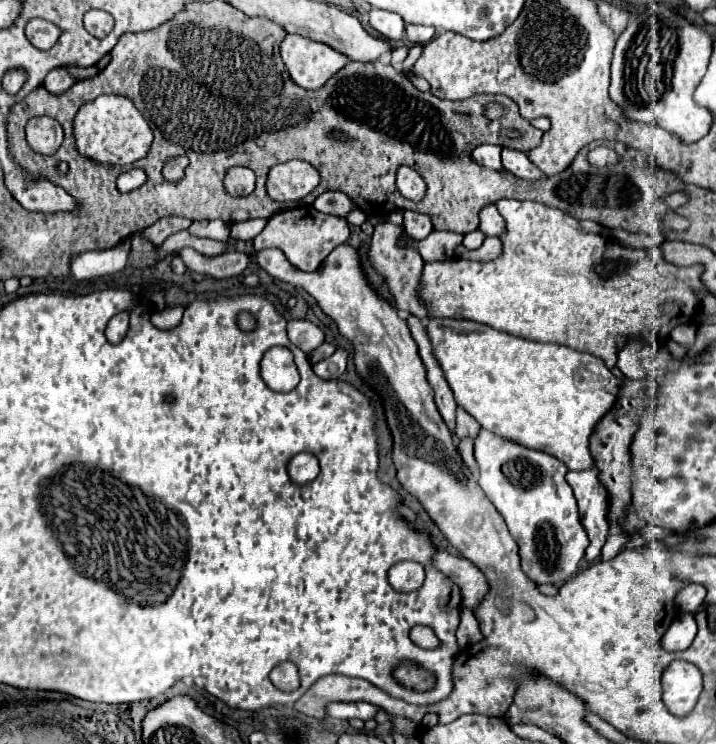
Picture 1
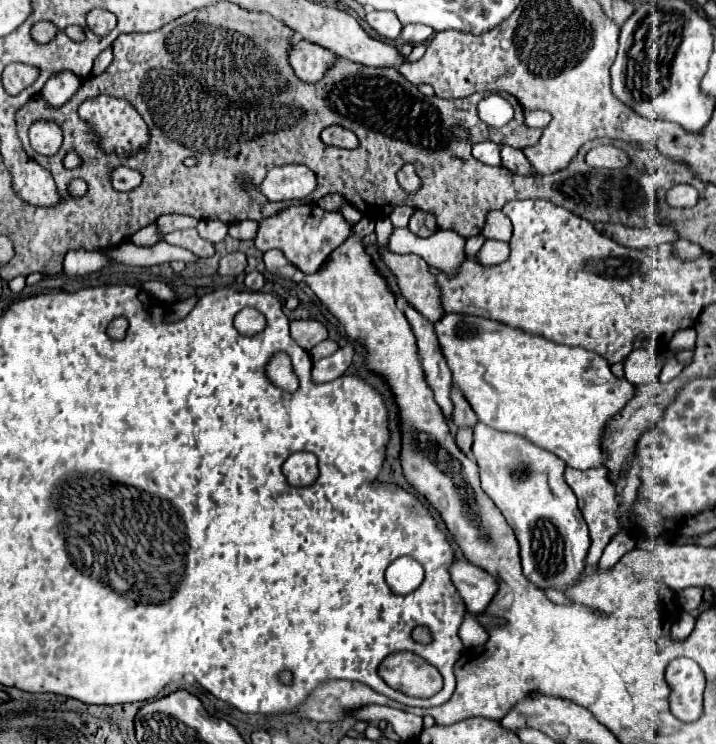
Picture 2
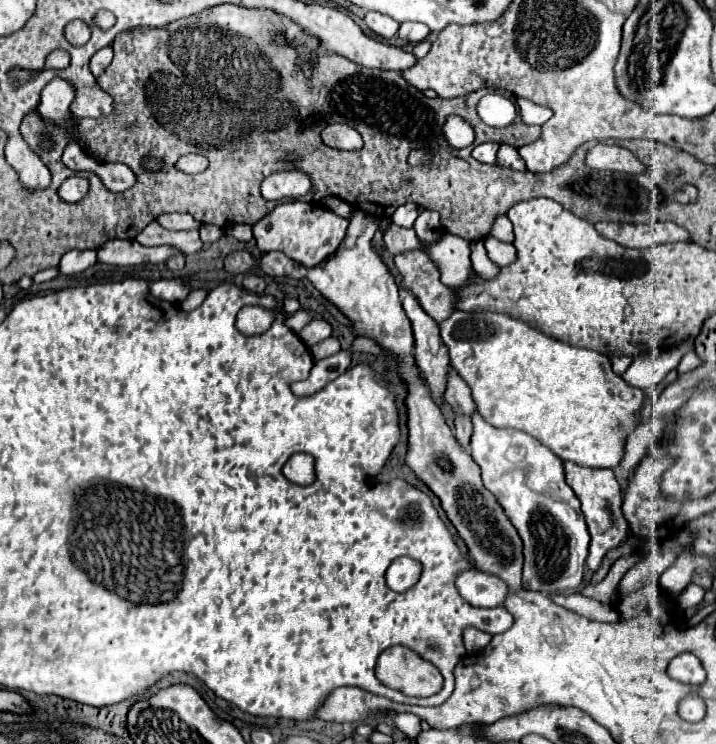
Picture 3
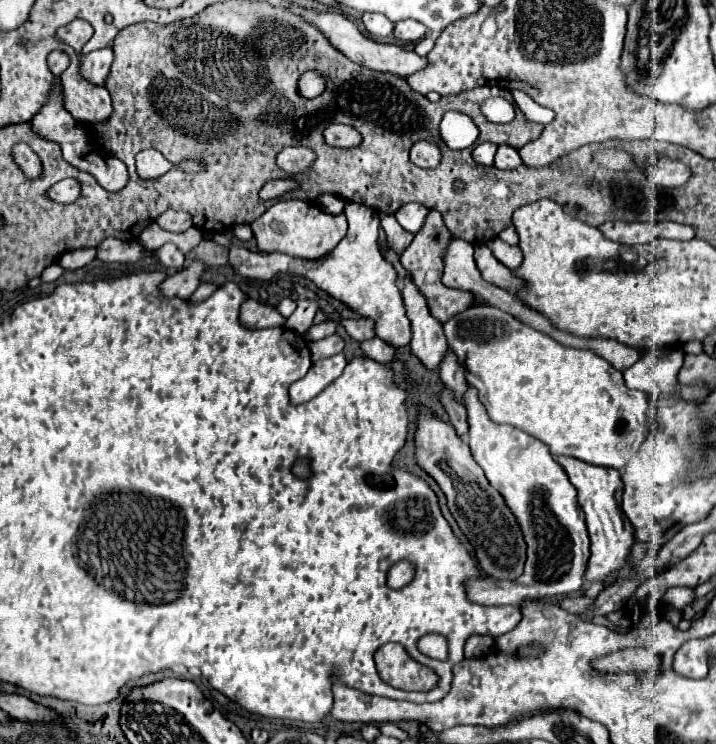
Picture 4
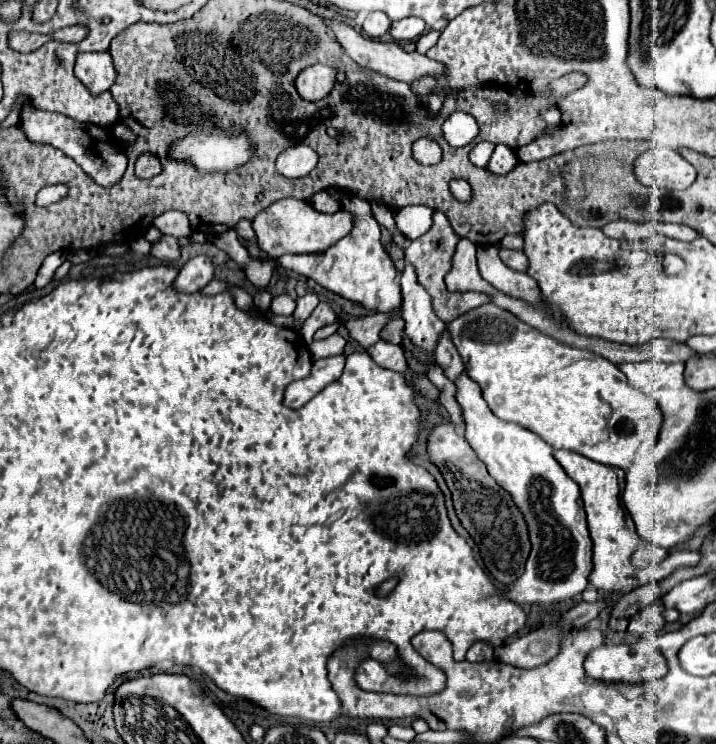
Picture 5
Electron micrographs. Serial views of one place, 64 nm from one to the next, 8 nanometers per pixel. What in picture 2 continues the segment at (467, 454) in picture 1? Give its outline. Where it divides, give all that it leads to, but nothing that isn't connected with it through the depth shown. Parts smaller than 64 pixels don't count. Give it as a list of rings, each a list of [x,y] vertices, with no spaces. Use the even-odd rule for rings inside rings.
[[[458,428],[456,444],[462,448],[462,452],[470,454],[470,448],[472,448],[472,428]]]

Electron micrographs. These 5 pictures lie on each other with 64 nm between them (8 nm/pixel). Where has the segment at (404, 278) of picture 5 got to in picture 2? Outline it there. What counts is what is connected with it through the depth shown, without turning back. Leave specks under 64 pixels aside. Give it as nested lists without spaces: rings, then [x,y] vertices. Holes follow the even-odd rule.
[[[410,304],[404,306],[404,314],[414,330],[416,342],[418,342],[418,356],[422,362],[424,378],[428,386],[434,392],[436,404],[442,408],[444,416],[452,416],[452,402],[450,402],[450,384],[452,384],[452,372],[444,360],[444,354],[440,352],[440,344],[436,340],[436,332],[432,328],[432,322],[420,312],[416,312]]]

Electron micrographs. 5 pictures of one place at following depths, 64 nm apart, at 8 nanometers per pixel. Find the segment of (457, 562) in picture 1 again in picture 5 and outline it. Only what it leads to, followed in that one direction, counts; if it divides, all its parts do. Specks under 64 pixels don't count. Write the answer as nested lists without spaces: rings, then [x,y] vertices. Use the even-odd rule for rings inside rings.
[[[462,372],[456,380],[456,402],[462,408],[462,418],[466,426],[466,440],[476,450],[478,458],[488,466],[488,472],[494,476],[494,480],[512,494],[514,502],[520,504],[520,510],[526,518],[528,530],[530,530],[530,542],[532,552],[526,562],[526,572],[508,586],[508,592],[502,590],[502,596],[516,602],[516,604],[540,604],[540,606],[552,606],[560,602],[568,602],[574,596],[582,594],[582,590],[588,586],[588,576],[592,572],[592,538],[588,534],[586,526],[586,514],[580,498],[578,484],[564,472],[564,468],[554,458],[554,448],[546,444],[538,434],[530,432],[524,426],[518,426],[514,422],[504,422],[488,408],[486,400],[482,398],[480,386]]]

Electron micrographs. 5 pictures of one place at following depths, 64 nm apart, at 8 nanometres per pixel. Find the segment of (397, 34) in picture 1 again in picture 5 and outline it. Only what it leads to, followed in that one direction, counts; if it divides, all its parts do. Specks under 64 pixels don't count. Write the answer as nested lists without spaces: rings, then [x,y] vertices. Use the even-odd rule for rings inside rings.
[[[370,12],[362,22],[362,32],[372,38],[380,38],[390,30],[390,24],[392,22],[384,12]]]

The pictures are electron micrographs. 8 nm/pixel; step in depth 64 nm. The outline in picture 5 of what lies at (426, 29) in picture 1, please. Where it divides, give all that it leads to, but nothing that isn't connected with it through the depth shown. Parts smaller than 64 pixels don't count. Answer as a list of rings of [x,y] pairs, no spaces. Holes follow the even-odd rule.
[[[408,16],[408,18],[392,22],[390,34],[394,40],[416,40],[426,30],[424,26],[426,26],[424,20],[416,18],[416,16]]]

